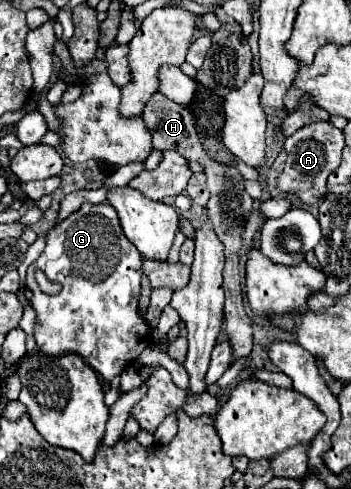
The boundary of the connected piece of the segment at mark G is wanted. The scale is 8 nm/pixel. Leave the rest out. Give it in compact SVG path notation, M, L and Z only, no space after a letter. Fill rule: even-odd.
M82 204L66 220L48 230L46 248L42 256L28 268L26 284L34 292L30 304L38 316L34 328L38 350L48 356L76 354L88 366L92 366L106 382L110 382L128 364L132 364L144 348L152 344L152 330L146 324L146 320L138 314L140 278L142 278L142 256L138 254L136 246L124 236L116 210L112 210L112 206L108 204L92 204L92 206ZM36 268L40 268L50 282L62 284L62 290L54 296L44 294L34 278Z

